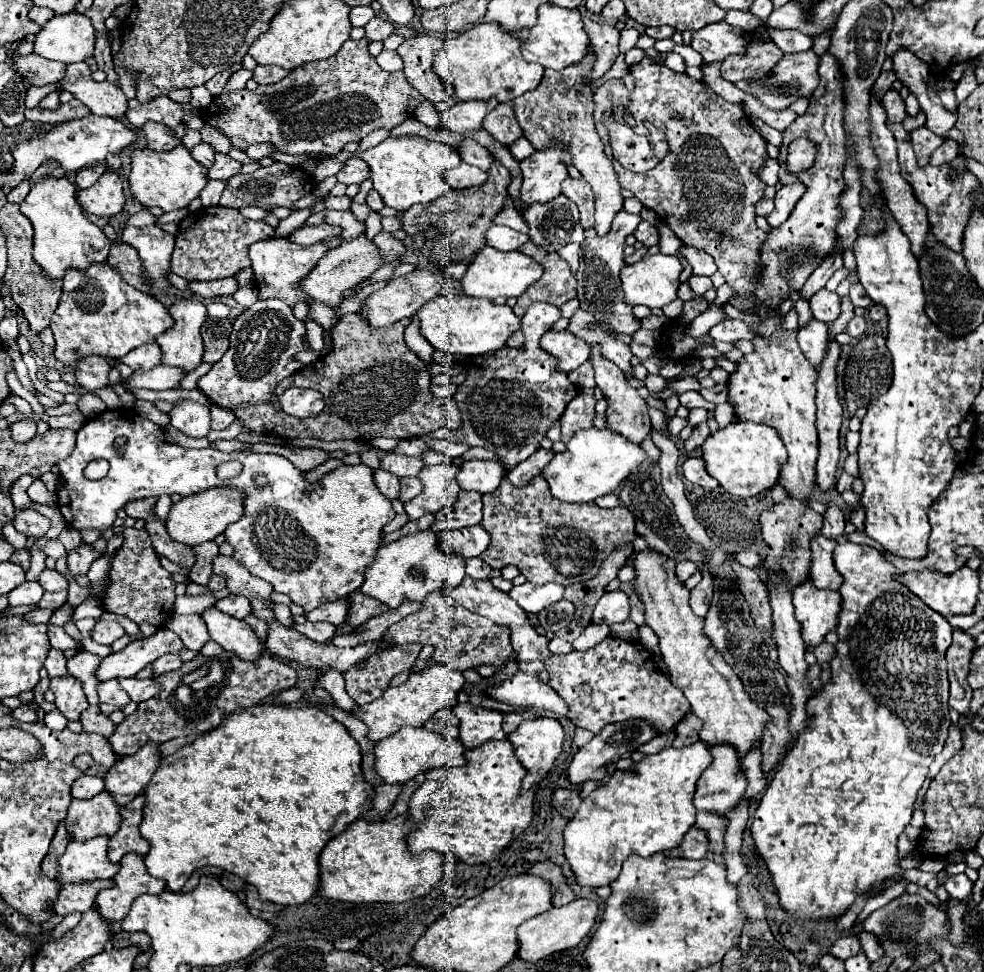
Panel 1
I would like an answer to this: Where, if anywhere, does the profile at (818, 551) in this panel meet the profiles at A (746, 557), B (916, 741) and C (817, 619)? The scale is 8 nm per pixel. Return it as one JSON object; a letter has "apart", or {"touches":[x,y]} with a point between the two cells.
{"A":"apart","B":{"touches":[836,567]},"C":{"touches":[822,588]}}

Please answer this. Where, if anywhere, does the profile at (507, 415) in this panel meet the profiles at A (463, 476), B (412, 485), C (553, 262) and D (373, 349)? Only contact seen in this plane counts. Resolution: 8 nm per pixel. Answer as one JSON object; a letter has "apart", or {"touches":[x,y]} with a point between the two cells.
{"A":{"touches":[502,464]},"B":"apart","C":{"touches":[540,301]},"D":{"touches":[459,413]}}

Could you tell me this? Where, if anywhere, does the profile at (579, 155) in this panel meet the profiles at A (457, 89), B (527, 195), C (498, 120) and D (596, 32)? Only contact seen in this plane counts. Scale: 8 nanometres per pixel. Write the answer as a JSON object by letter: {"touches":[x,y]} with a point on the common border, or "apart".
{"A":{"touches":[533,88]},"B":{"touches":[561,145]},"C":{"touches":[516,119]},"D":{"touches":[593,64]}}

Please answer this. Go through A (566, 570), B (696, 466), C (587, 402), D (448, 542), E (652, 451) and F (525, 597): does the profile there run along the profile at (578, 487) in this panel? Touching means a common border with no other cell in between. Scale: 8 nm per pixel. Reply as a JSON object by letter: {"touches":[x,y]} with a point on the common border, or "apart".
{"A":{"touches":[558,498]},"B":"apart","C":{"touches":[577,431]},"D":"apart","E":{"touches":[644,450]},"F":"apart"}

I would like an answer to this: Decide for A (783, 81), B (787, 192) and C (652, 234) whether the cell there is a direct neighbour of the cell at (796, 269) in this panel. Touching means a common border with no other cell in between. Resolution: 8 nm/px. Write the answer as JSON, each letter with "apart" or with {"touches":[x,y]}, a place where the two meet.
{"A":{"touches":[818,77]},"B":{"touches":[796,201]},"C":"apart"}

